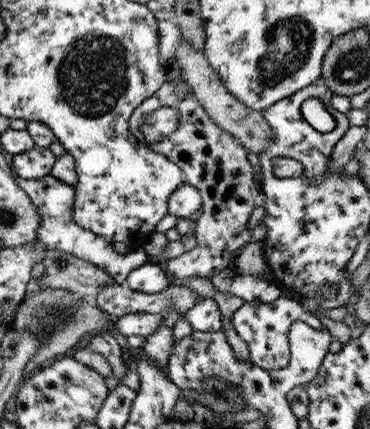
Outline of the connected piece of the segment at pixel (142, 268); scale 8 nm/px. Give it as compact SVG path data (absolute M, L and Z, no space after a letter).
M148 260L130 270L124 284L133 291L144 294L160 294L168 288L168 280L155 261Z

